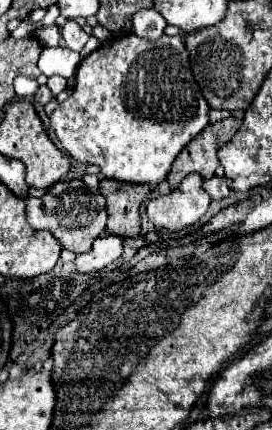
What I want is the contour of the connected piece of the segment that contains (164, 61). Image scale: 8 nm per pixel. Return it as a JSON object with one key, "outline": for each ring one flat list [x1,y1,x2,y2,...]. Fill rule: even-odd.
{"outline":[[126,33,110,37,80,61,74,91,50,115,50,125,70,157,86,165,98,165,102,177,156,187,166,179,176,155,208,125,208,111,210,107,192,77,182,35,144,41]]}

